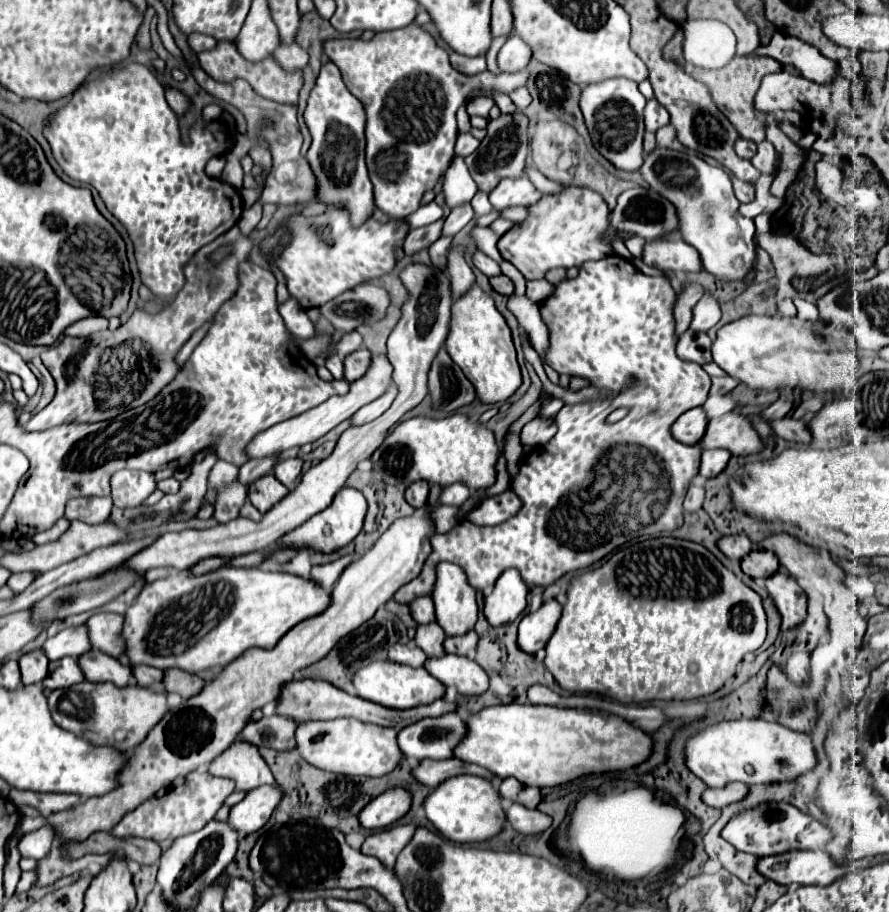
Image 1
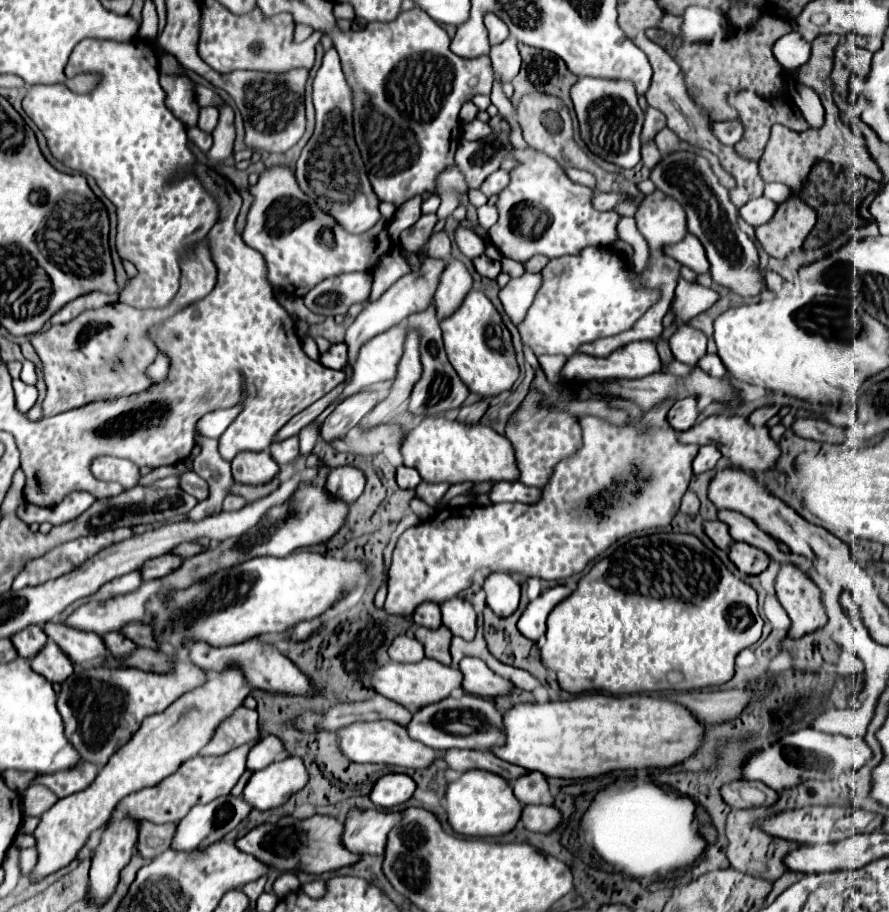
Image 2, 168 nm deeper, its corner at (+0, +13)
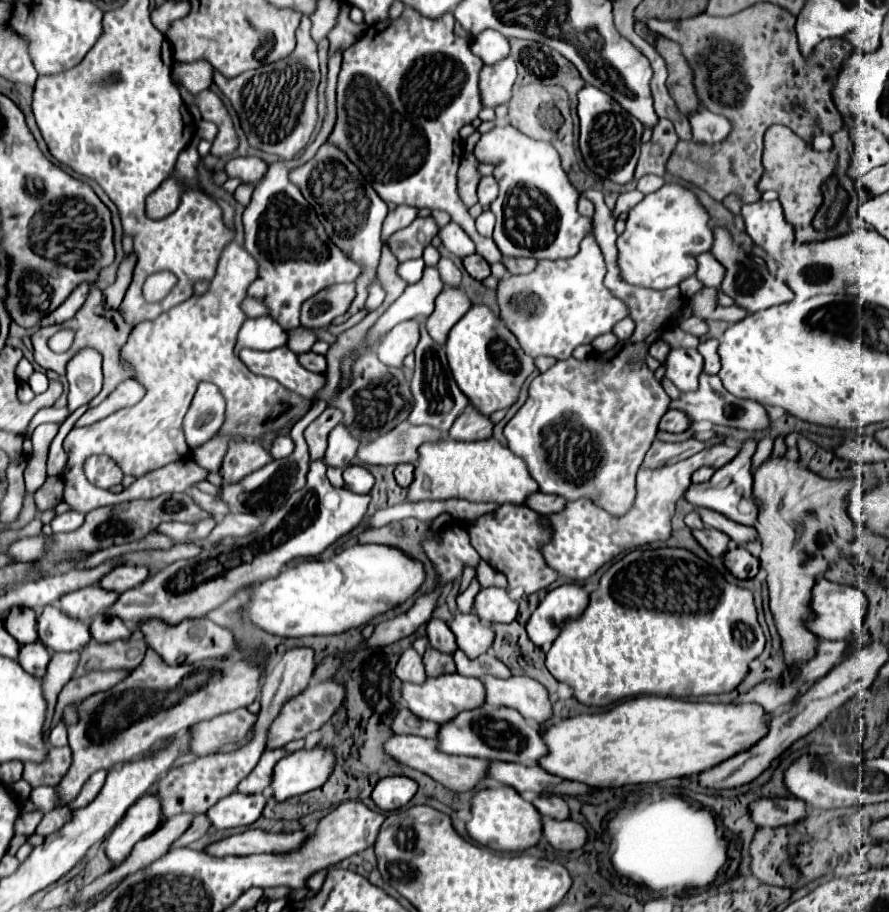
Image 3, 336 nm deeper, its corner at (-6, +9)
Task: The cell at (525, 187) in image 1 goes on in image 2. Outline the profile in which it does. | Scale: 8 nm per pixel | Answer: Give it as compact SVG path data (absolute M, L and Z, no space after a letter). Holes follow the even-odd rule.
M496 170L494 174L490 174L490 176L484 180L484 184L480 186L480 190L490 198L492 194L502 192L502 190L508 186L508 182L510 182L510 174L508 174L506 170Z

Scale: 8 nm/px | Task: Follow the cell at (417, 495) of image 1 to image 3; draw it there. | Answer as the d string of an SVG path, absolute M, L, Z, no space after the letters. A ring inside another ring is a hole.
M398 464L394 470L394 478L402 488L408 488L410 480L414 478L414 464Z

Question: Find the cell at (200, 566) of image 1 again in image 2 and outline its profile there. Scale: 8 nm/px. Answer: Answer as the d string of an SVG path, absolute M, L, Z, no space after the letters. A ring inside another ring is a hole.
M170 554L170 556L160 556L156 560L150 560L148 562L148 568L142 568L142 578L148 582L148 580L158 580L158 578L164 578L168 576L170 572L178 570L182 566L184 558L178 556L178 554Z

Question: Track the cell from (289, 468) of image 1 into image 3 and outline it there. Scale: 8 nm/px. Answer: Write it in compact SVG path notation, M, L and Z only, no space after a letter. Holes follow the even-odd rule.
M286 434L286 436L278 436L278 438L272 442L272 446L270 446L272 458L284 458L284 456L288 456L292 450L294 450L294 442L292 442L292 438L290 438L288 434Z

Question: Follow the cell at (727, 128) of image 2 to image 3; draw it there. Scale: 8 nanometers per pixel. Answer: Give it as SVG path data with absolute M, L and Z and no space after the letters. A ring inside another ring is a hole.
M696 110L688 114L690 126L692 126L692 136L696 142L704 144L716 144L722 142L730 134L730 122L724 116L712 114L708 110Z

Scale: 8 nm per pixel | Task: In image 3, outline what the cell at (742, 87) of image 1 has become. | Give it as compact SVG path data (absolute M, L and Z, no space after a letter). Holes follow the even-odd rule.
M654 36L654 40L650 38L650 42L658 50L658 54L666 60L666 68L668 68L666 86L668 86L672 100L676 102L676 108L682 114L690 114L698 110L700 104L698 104L698 98L694 98L692 76L690 76L690 70L686 68L686 62L682 60L682 52L678 44L674 44L672 40L664 36Z

